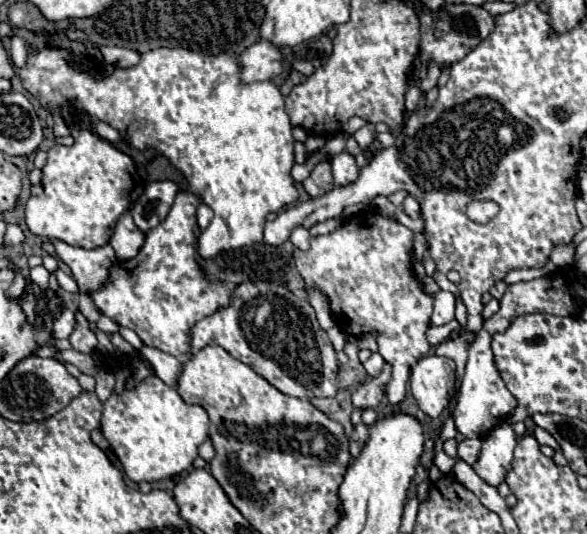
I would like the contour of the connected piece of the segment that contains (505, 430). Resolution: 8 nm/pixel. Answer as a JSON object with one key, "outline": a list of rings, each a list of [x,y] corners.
{"outline":[[[503,422],[489,430],[483,436],[483,450],[475,462],[475,472],[489,482],[491,486],[499,486],[513,464],[513,450],[517,446],[517,436],[511,424]]]}

